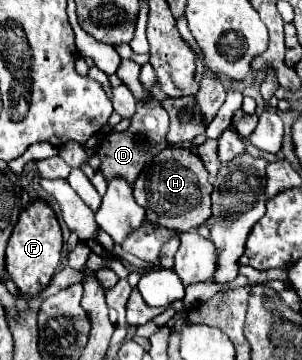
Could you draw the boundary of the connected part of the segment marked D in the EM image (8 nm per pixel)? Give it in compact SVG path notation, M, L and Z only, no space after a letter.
M152 96L138 100L136 114L130 118L128 130L122 132L122 134L104 136L100 146L98 146L98 156L102 158L100 170L102 170L104 178L108 180L108 178L114 178L114 176L122 176L132 184L138 178L144 164L150 162L160 150L164 150L168 146L168 142L166 142L168 128L170 128L168 112L160 106L158 100L152 100Z

